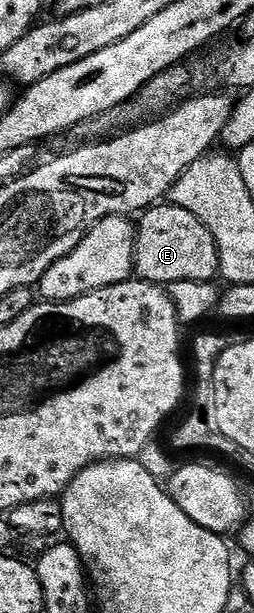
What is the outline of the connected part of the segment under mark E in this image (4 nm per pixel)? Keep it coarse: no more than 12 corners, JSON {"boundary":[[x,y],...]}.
{"boundary":[[165,201],[136,220],[136,278],[211,283],[215,237]]}

